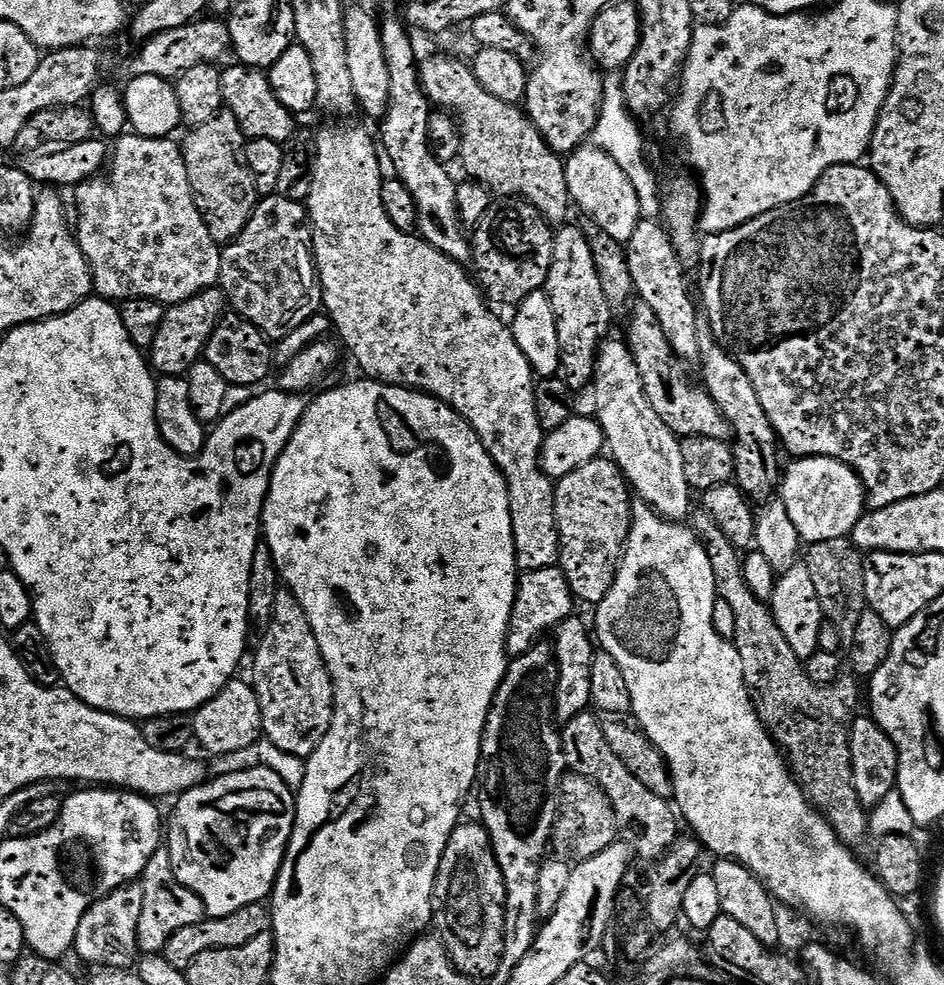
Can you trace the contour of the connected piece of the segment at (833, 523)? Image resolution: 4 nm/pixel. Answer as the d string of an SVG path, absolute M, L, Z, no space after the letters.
M806 456L791 462L793 464L789 468L787 465L782 476L782 499L786 506L786 514L790 514L790 522L794 522L794 530L798 530L801 541L809 546L832 538L851 537L854 526L866 511L864 483L858 478L856 471L825 456Z

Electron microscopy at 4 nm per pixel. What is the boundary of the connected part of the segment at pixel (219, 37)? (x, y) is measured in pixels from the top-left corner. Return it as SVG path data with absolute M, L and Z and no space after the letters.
M201 18L186 26L178 26L178 30L166 30L162 34L152 36L139 45L140 52L136 52L128 60L129 77L157 76L163 80L175 81L176 77L190 70L193 66L203 64L219 65L224 55L232 52L232 39L227 23L220 18L208 20Z

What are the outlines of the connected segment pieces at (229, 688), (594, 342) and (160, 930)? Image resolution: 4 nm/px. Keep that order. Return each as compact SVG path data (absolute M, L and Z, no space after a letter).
M234 678L210 702L196 709L192 716L194 722L195 743L201 744L208 752L216 756L232 756L235 752L244 752L247 748L255 749L262 739L264 722L262 706L258 702L255 687L247 679Z
M561 227L555 233L554 258L550 262L546 291L554 306L554 318L558 318L563 375L569 388L579 390L593 383L600 349L610 336L614 310L610 302L606 302L602 278L598 278L598 266L594 266L594 254L590 254L590 242L583 227L572 227Z
M161 846L152 855L138 882L142 886L142 915L138 917L138 942L141 953L163 953L174 934L178 934L178 930L186 930L186 926L194 926L199 920L205 919L202 898L198 898L194 890L178 882L178 874L174 870L174 862L167 847Z

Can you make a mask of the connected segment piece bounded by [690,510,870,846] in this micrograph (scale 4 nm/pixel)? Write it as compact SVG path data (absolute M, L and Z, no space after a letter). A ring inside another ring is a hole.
M697 511L690 524L696 537L704 543L706 554L714 566L717 593L732 602L736 615L734 643L742 658L744 680L758 705L761 720L780 745L792 775L799 780L808 799L824 813L845 844L855 845L855 840L862 839L864 835L867 837L870 832L869 813L855 786L850 750L852 724L861 711L857 681L841 678L835 684L800 685L796 680L788 680L788 649L783 646L760 648L760 620L756 617L758 601L756 595L748 591L741 553L708 512ZM803 708L808 712L800 712Z

